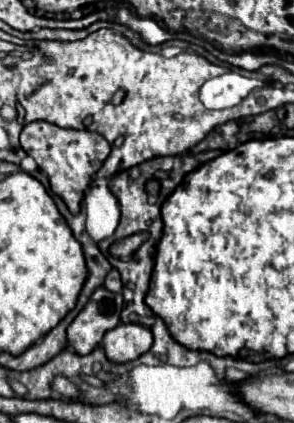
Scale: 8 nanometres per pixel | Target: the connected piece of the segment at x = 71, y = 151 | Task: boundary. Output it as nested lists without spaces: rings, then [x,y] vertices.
[[[43,120],[31,122],[21,130],[21,146],[39,164],[39,168],[49,176],[51,190],[63,198],[71,214],[79,214],[83,192],[87,190],[91,176],[103,166],[103,162],[107,160],[111,152],[109,142],[97,132],[67,130],[67,128],[59,128]]]

